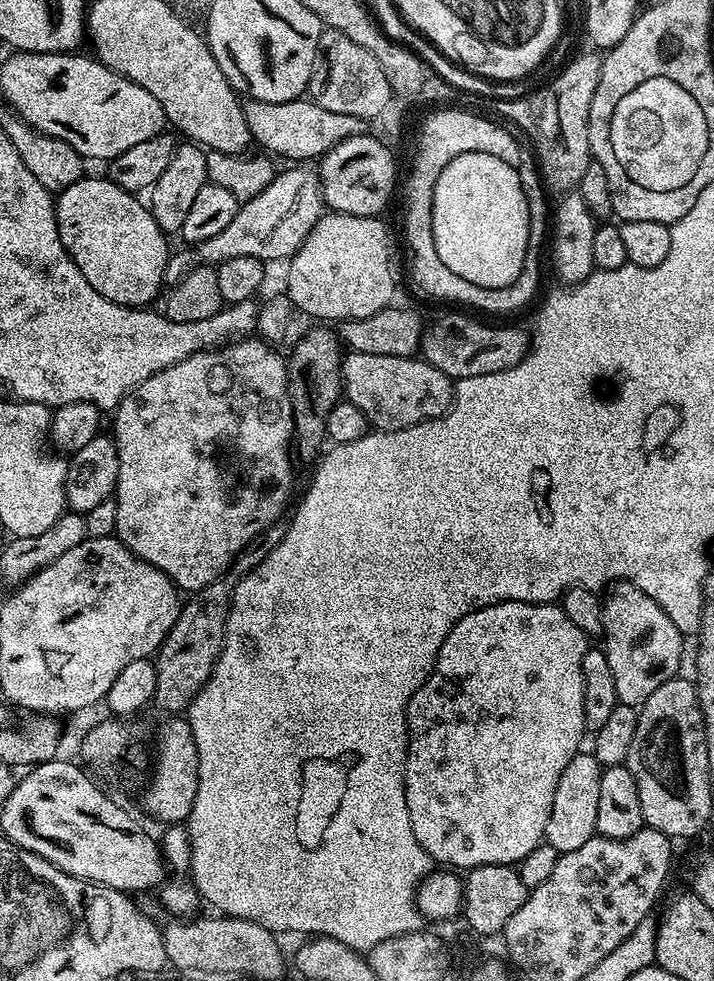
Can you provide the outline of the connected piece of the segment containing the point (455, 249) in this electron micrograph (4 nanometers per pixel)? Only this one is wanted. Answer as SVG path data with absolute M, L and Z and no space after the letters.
M485 152L477 156L460 154L438 174L434 194L436 195L432 199L434 247L438 249L438 258L442 258L442 263L459 277L466 278L483 289L506 287L514 283L520 276L524 256L527 254L529 220L527 196L523 193L515 163L509 162L505 157Z

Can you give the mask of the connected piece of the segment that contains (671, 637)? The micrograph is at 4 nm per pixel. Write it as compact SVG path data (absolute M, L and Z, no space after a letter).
M617 582L611 585L608 594L602 600L602 647L614 673L614 690L618 690L619 703L639 709L646 698L662 686L662 682L673 679L679 673L676 671L680 668L680 655L684 652L686 640L678 626L674 626L670 614L666 614L666 610L662 610L662 606L658 606L646 590L638 590L636 584Z

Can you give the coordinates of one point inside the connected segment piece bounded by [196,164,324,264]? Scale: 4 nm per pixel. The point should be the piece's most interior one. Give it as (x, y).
(271, 225)

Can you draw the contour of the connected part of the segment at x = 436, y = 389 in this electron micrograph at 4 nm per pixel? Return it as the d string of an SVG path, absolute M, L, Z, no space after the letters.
M348 352L343 357L342 367L343 395L366 414L373 429L408 428L411 424L443 416L452 405L453 377L442 374L442 370L423 358Z

